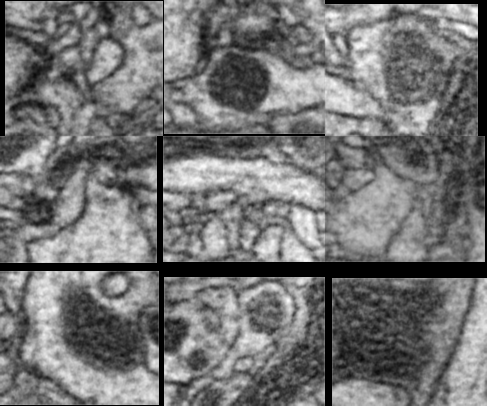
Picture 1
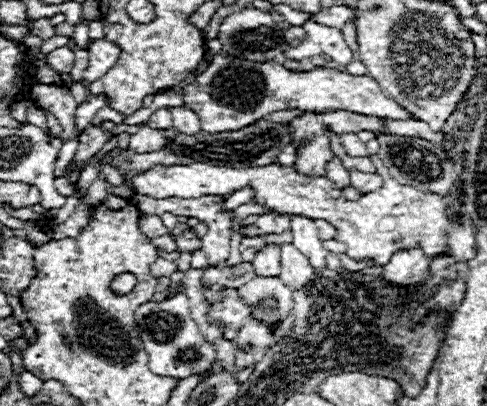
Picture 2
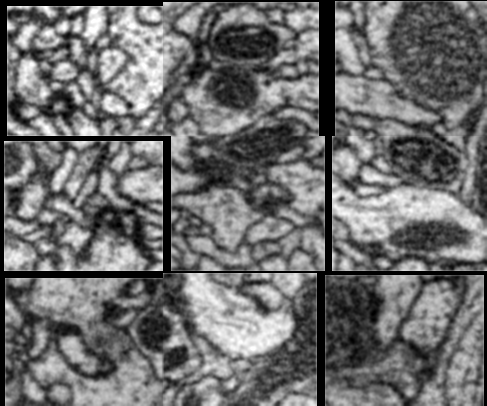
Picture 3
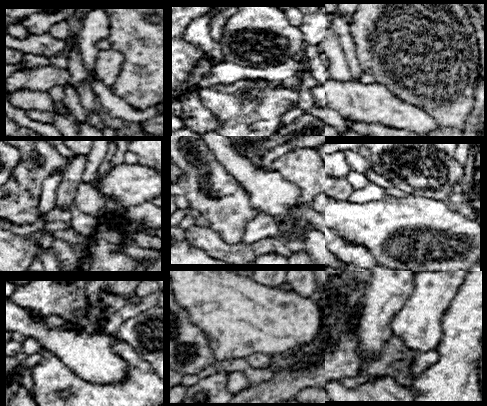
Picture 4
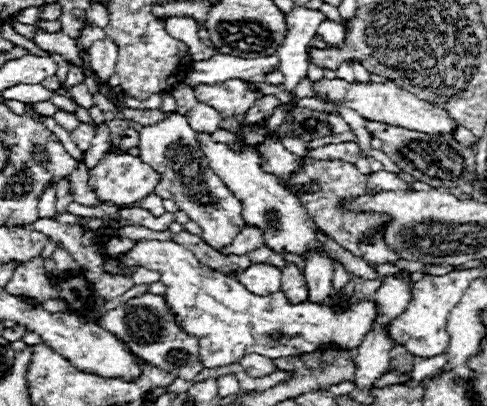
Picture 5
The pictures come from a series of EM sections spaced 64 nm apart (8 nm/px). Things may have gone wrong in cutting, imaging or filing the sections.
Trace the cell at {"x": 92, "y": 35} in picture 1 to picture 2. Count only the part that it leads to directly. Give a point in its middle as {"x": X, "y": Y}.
{"x": 81, "y": 63}

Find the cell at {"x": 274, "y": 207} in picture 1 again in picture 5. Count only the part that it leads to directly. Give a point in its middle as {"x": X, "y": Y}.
{"x": 251, "y": 238}

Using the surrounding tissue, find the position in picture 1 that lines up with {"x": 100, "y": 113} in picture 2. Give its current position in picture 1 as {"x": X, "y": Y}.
{"x": 105, "y": 113}

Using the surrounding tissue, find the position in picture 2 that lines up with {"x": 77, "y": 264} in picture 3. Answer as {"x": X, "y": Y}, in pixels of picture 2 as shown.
{"x": 74, "y": 259}

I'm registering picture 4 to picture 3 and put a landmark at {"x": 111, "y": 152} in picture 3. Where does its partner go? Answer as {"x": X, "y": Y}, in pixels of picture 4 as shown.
{"x": 107, "y": 152}

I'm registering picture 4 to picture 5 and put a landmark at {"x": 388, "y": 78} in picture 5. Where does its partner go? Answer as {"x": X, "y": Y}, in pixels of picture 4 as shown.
{"x": 385, "y": 82}

